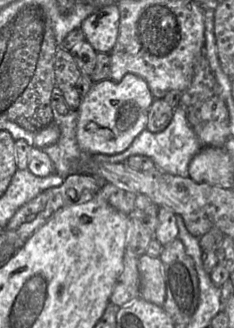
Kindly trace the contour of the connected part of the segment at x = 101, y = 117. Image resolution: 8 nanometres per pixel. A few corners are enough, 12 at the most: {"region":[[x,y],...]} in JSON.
{"region":[[147,82],[93,83],[77,110],[89,155],[125,151],[146,128]]}

